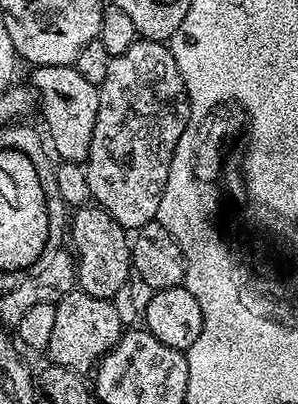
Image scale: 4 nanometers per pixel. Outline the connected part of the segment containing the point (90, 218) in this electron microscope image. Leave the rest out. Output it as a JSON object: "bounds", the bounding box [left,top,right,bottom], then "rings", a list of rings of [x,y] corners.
{"bounds":[70,206,132,301],"rings":[[[97,206],[77,209],[73,216],[70,240],[74,243],[72,251],[76,261],[77,287],[92,294],[92,298],[113,301],[116,293],[131,283],[130,276],[132,280],[131,237],[127,229],[122,228],[120,222],[116,222],[116,218]]]}

